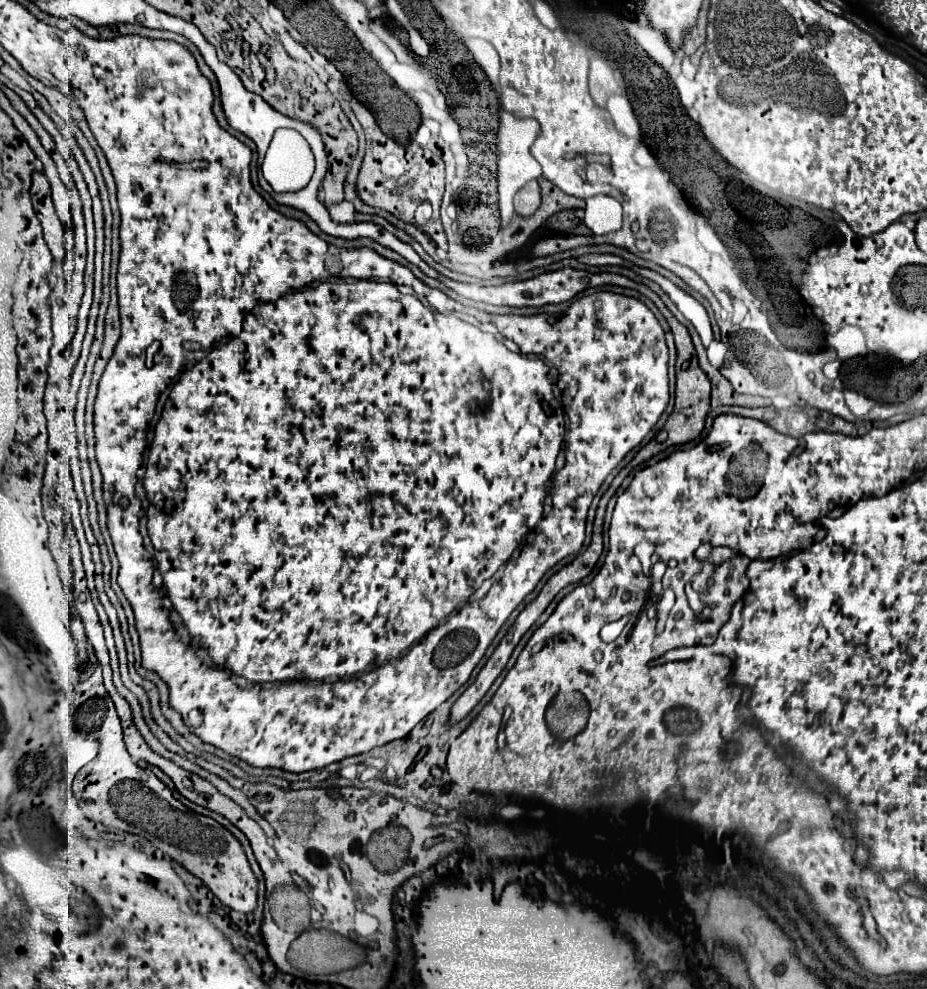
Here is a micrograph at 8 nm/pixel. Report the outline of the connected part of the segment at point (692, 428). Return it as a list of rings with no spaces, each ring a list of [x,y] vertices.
[[[677,368],[675,408],[665,422],[669,446],[681,446],[699,438],[709,410],[711,384],[701,368]]]

